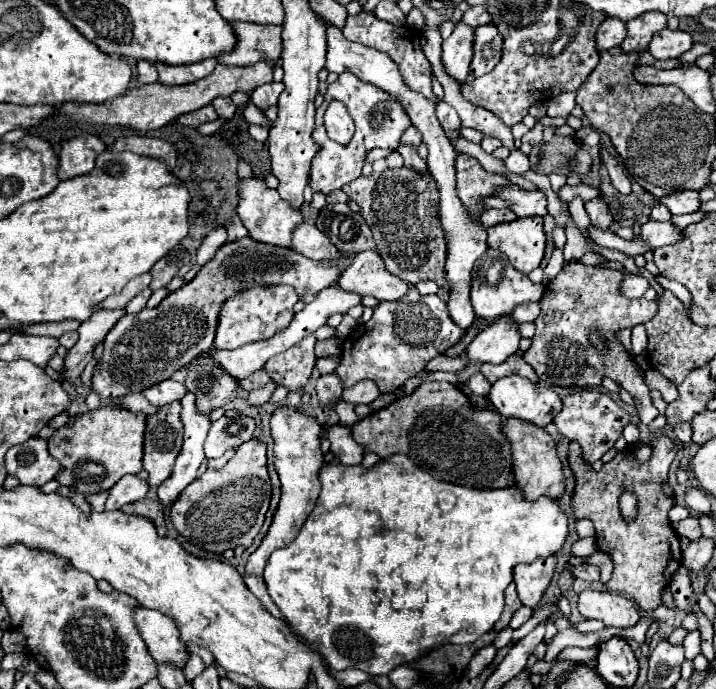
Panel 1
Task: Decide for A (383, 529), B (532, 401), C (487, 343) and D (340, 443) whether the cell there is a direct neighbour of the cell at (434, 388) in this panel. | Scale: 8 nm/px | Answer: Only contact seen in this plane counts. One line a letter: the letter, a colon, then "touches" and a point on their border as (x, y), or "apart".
A: touches (442, 479)
B: touches (498, 412)
C: apart
D: touches (357, 440)

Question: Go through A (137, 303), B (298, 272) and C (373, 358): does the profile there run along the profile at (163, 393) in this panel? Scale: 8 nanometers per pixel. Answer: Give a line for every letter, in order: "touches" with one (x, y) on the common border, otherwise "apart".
A: apart
B: touches (156, 383)
C: apart

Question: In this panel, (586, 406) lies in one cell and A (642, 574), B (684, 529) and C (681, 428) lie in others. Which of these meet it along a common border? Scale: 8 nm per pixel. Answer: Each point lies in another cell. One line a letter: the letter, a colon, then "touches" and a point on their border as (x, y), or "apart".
A: touches (581, 451)
B: apart
C: apart

